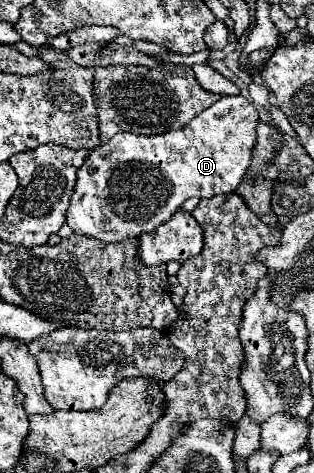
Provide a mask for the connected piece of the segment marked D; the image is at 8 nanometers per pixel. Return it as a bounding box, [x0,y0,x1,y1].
[66,95,258,243]

